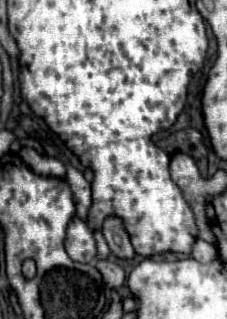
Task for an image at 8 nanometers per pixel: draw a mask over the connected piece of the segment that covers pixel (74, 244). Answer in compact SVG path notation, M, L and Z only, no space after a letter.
M73 218L69 228L67 228L67 238L65 238L65 250L69 258L79 260L79 262L91 262L97 256L97 244L93 238L91 228L81 220Z

